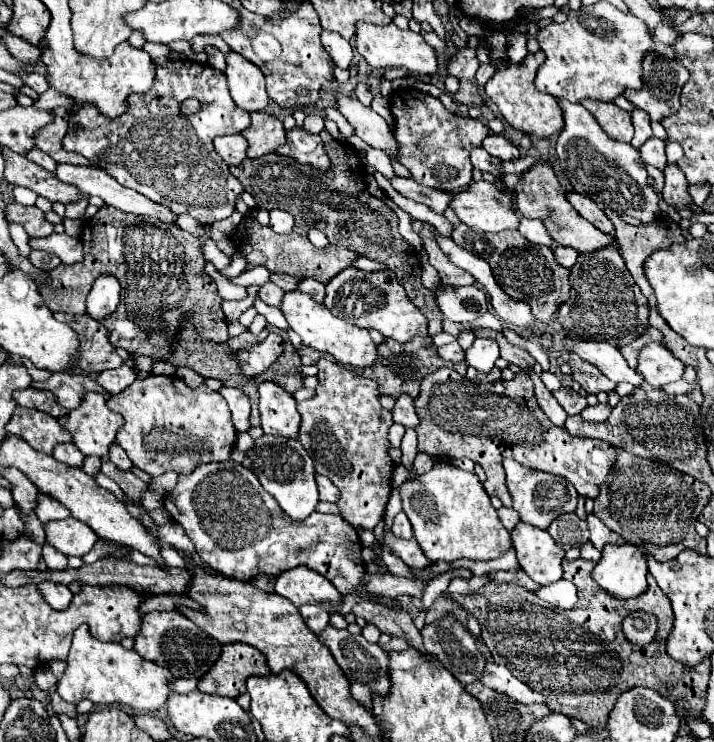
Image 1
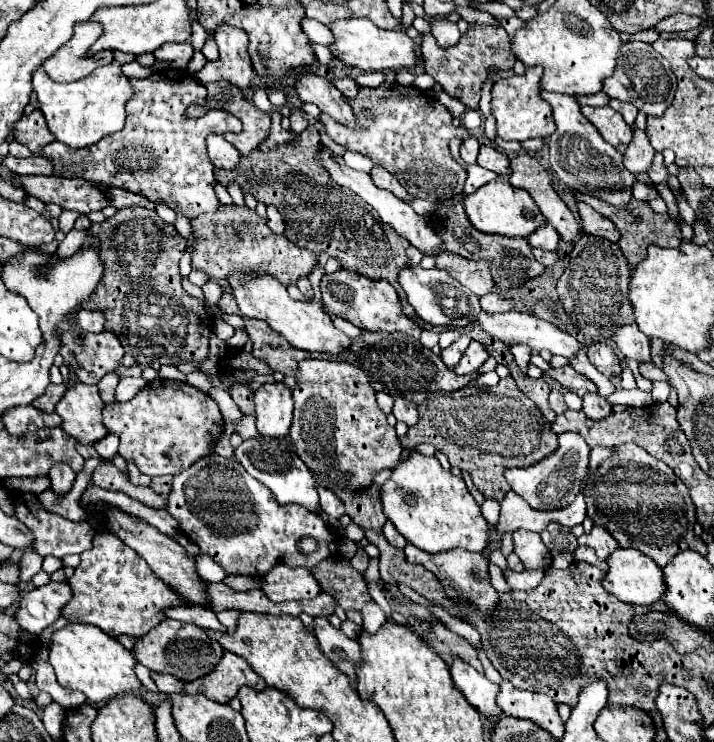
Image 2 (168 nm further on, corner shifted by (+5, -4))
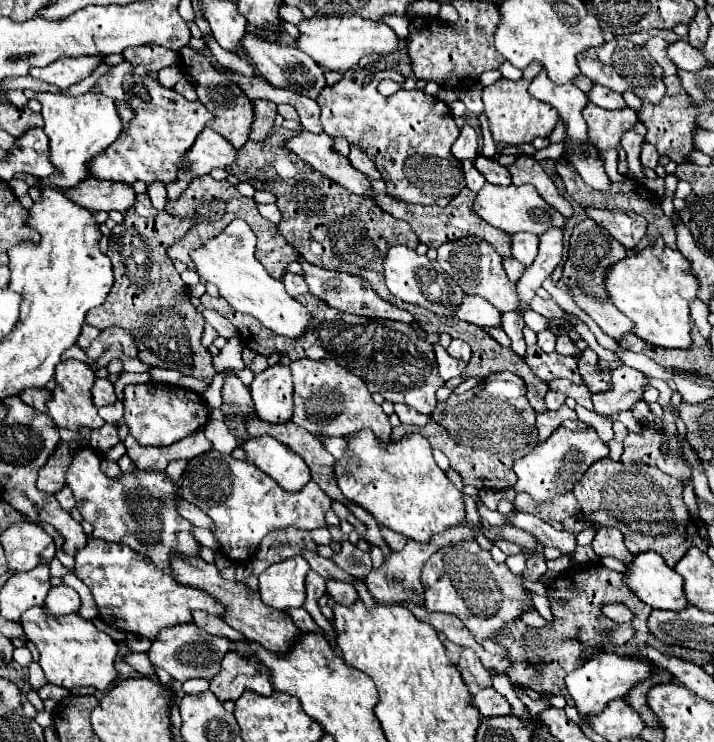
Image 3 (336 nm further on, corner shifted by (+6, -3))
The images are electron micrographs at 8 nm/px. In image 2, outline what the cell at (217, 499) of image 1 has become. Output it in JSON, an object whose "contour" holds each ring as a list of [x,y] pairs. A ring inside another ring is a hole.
{"contour":[[[210,454],[208,458],[202,458],[200,462],[192,464],[184,474],[174,476],[172,492],[168,494],[166,510],[178,520],[180,530],[198,544],[200,552],[214,558],[216,564],[220,564],[226,574],[240,574],[240,576],[266,576],[268,570],[272,570],[278,564],[286,564],[290,568],[302,566],[302,568],[316,568],[322,560],[336,554],[342,538],[324,524],[324,520],[318,514],[310,514],[302,506],[280,506],[274,498],[274,494],[260,482],[256,482],[240,462],[222,458],[218,454]],[[302,536],[314,536],[318,540],[318,550],[314,554],[300,554],[296,550],[296,542]]]}

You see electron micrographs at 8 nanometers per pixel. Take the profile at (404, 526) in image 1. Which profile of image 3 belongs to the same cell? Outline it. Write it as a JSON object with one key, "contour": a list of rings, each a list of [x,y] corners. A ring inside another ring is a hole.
{"contour":[[[383,525],[379,527],[379,531],[381,531],[381,537],[383,537],[383,541],[389,545],[391,551],[399,551],[399,549],[403,549],[407,537],[403,537],[403,535],[399,535],[399,533],[395,533],[395,531],[383,527]]]}

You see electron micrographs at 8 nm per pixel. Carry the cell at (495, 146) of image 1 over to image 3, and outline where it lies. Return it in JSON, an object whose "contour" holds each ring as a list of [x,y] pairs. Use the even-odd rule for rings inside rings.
{"contour":[[[479,155],[475,159],[475,167],[489,183],[493,183],[493,185],[511,185],[511,175],[507,173],[507,167],[499,165],[493,159],[487,159],[487,157]]]}

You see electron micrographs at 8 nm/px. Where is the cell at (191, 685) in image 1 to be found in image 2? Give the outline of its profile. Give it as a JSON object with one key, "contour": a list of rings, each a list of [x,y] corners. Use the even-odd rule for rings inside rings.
{"contour":[[[138,664],[138,666],[136,666],[136,676],[140,678],[140,682],[142,682],[142,684],[144,684],[148,690],[152,690],[152,692],[158,692],[158,688],[156,688],[156,684],[154,684],[152,676],[150,676],[150,670],[148,670],[146,666]]]}

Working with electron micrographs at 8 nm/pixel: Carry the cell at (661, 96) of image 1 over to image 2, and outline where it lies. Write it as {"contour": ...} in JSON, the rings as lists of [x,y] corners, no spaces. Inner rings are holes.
{"contour":[[[630,40],[620,48],[620,58],[614,74],[604,80],[604,92],[610,98],[630,102],[638,108],[638,112],[646,116],[660,118],[666,108],[672,104],[676,92],[676,76],[670,68],[670,62],[662,58],[650,44]]]}

